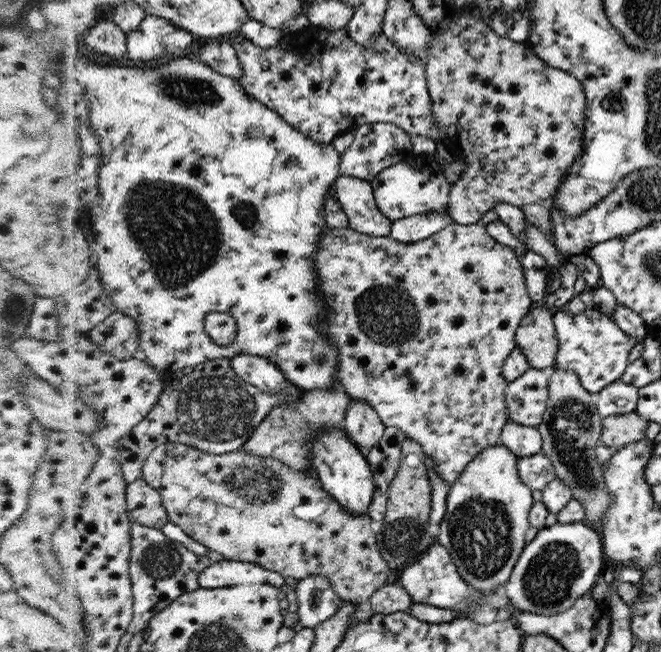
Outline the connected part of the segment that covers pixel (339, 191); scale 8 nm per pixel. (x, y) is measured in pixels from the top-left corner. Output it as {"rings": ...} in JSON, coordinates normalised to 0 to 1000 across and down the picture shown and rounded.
{"rings":[[[516,268],[502,298],[526,333],[526,348],[560,362],[589,362],[595,337],[575,324],[560,278]]]}

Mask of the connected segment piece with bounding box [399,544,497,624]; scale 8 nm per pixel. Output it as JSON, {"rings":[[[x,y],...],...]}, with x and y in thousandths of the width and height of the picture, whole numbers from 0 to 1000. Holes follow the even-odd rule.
{"rings":[[[669,836],[651,837],[644,848],[638,848],[638,854],[632,860],[626,860],[623,867],[608,873],[604,896],[617,908],[625,925],[703,939],[708,949],[723,957],[741,957],[749,952],[750,936],[738,923],[732,923],[738,910],[717,905],[710,899],[693,877],[681,848]],[[714,928],[720,928],[723,933],[714,934]]]}

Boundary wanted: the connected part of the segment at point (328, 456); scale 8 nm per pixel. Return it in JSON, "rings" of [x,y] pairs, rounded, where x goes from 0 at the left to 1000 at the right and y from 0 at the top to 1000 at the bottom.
{"rings":[[[519,656],[480,663],[474,678],[474,707],[478,732],[486,747],[510,767],[519,779],[537,788],[558,788],[566,764],[566,725],[554,706],[549,690],[528,673]]]}

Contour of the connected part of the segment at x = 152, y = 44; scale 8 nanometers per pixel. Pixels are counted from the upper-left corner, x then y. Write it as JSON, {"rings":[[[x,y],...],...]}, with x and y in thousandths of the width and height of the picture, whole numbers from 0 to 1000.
{"rings":[[[227,21],[209,46],[195,49],[192,55],[192,94],[198,95],[227,95],[239,89],[269,90],[297,64],[297,55],[286,46],[263,37],[259,31]]]}

